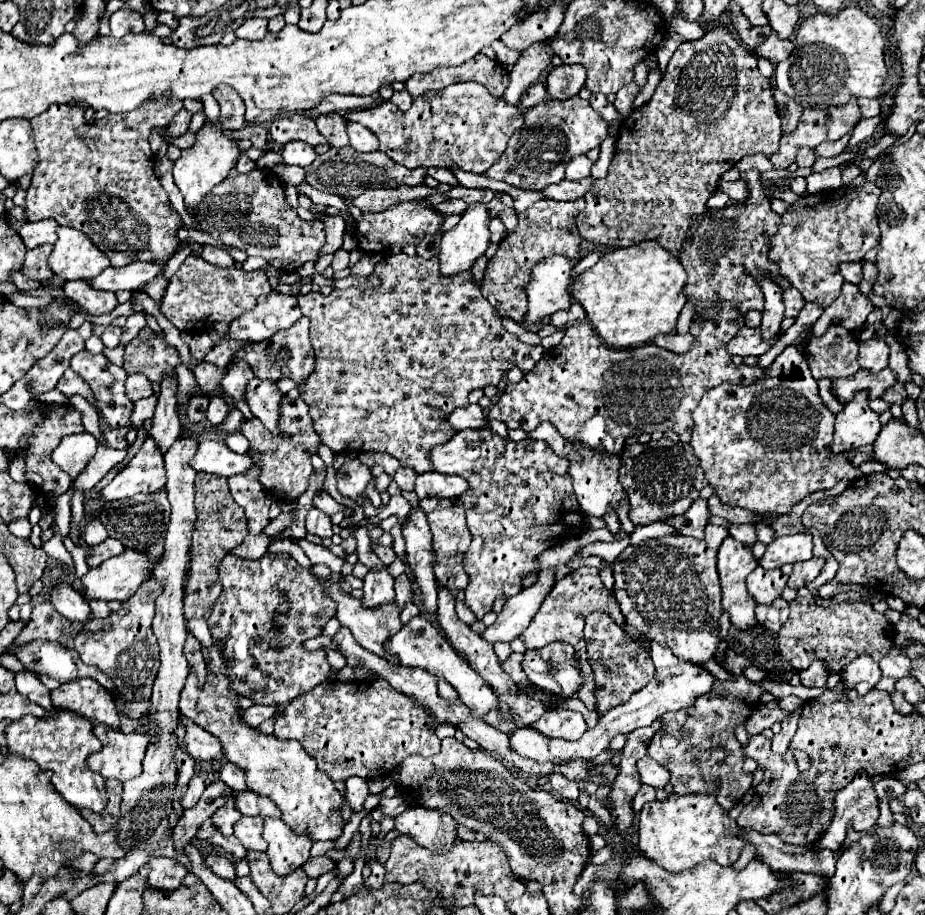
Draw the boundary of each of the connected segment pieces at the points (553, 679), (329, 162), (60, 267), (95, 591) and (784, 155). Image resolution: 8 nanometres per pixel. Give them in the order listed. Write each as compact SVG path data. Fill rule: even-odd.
M551 642L539 650L525 650L523 670L529 680L555 696L573 698L581 684L583 672L579 668L579 658L571 644Z
M351 146L339 150L339 148L331 148L325 154L319 154L315 158L315 162L311 166L305 168L305 182L321 192L329 192L329 194L337 194L343 198L355 198L359 194L363 194L369 188L393 188L397 184L409 184L409 186L417 186L423 182L427 174L427 168L403 168L399 164L395 164L391 158L383 156L383 152L375 152L375 154L359 154L355 152Z
M59 228L59 238L49 256L49 266L61 280L95 278L109 266L109 260L91 240L71 228Z
M125 550L123 554L105 560L97 568L91 568L83 578L81 584L85 588L85 600L129 600L135 590L149 578L155 560L147 560L141 552Z
M857 98L849 100L849 104L845 106L829 106L825 110L803 110L801 118L799 118L799 124L797 128L791 132L791 134L785 134L781 138L781 144L779 144L779 150L769 158L773 168L781 170L781 168L789 168L795 158L797 158L797 150L799 148L817 148L821 142L829 142L829 140L839 140L847 134L853 132L855 124L861 120L861 108L857 104Z

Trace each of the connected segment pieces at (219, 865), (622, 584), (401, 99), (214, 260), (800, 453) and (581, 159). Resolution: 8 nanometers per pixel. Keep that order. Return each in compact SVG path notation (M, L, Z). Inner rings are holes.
M209 854L205 858L205 866L209 870L213 870L219 878L223 880L235 880L235 868L233 868L233 862L225 856L217 856L217 854Z
M709 524L703 540L691 536L649 540L639 548L627 546L613 564L615 598L627 624L637 628L651 642L671 648L671 652L683 662L709 662L715 658L721 644L719 614L723 610L715 556L725 536L729 536L727 528Z
M401 90L401 92L393 94L391 102L395 102L395 106L399 106L401 110L409 110L409 104L413 102L413 96L407 90Z
M209 244L203 246L203 256L201 258L207 260L209 264L213 264L213 266L219 266L219 268L233 268L235 266L233 258L225 250L209 246Z
M793 344L787 346L765 372L765 380L751 386L721 384L707 392L693 412L695 426L691 446L701 462L701 468L705 470L707 482L715 488L723 504L747 508L755 514L787 514L791 506L803 500L807 494L833 488L857 468L849 462L847 454L831 452L835 414L823 406L817 380L809 372L803 350Z
M585 154L583 156L575 156L575 160L571 160L567 164L565 178L567 180L581 180L581 178L585 178L585 176L591 174L591 166L593 166L593 162Z

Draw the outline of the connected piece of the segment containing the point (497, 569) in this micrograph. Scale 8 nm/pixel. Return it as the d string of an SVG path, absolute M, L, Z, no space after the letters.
M489 428L483 430L463 430L457 432L447 444L439 444L431 448L429 460L437 472L459 474L469 482L469 490L459 500L465 506L467 528L473 536L469 550L463 556L465 572L469 574L469 586L465 588L465 604L467 608L481 620L487 612L491 612L493 602L499 596L515 596L521 588L521 576L533 572L537 568L537 554L545 548L555 546L561 538L577 536L585 528L583 514L579 512L579 504L575 494L571 492L571 476L569 476L569 460L559 458L551 448L541 440L521 440L511 442L501 438Z

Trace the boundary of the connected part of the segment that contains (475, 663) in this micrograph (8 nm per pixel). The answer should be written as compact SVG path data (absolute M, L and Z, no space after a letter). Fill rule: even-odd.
M443 586L439 588L439 610L437 610L437 620L439 620L439 626L441 626L441 630L445 632L447 640L453 644L453 648L469 662L469 666L491 686L491 690L493 690L497 696L509 694L509 692L513 692L513 694L519 692L517 686L515 686L515 682L513 682L513 680L507 676L507 672L501 668L501 664L499 664L499 660L497 660L497 654L495 654L493 646L487 644L479 634L475 634L465 622L461 622L461 620L457 618L457 614L455 614L455 598L453 598L453 594L451 594L447 588L443 588Z

